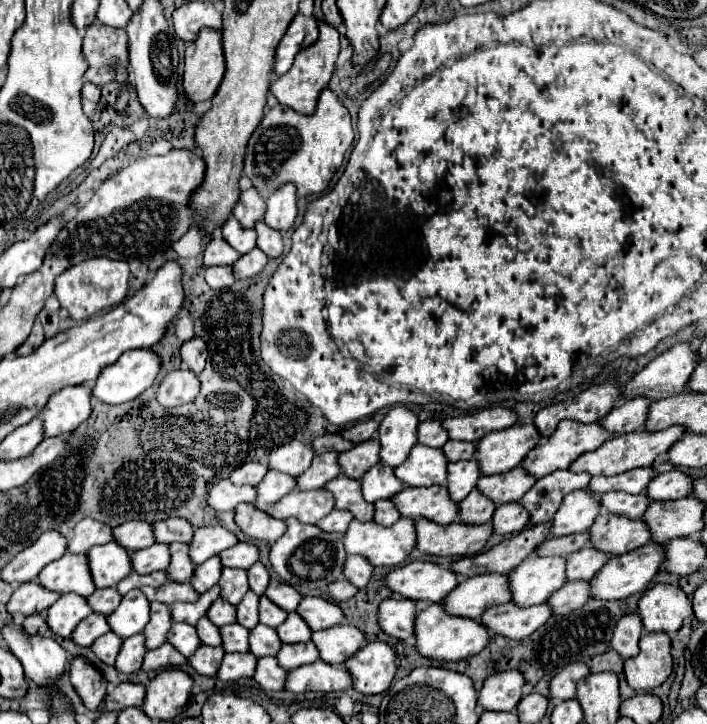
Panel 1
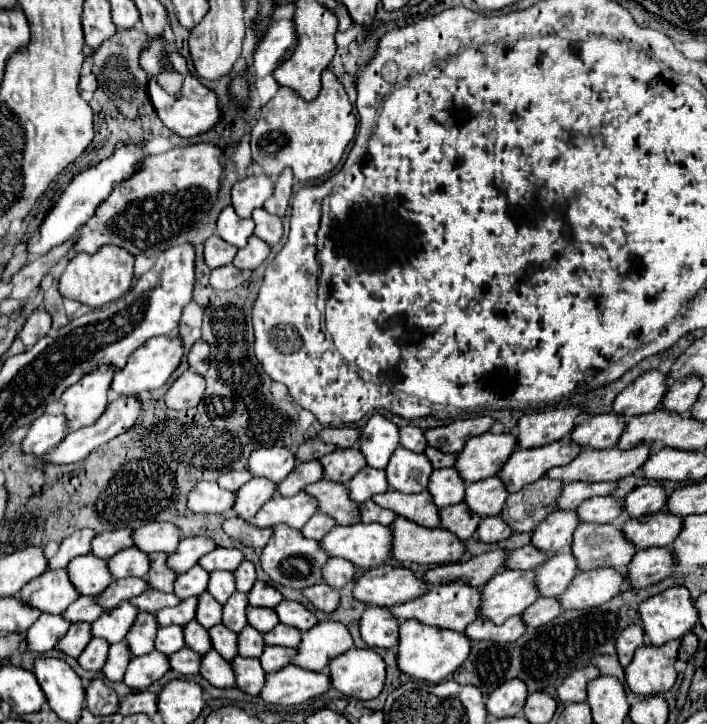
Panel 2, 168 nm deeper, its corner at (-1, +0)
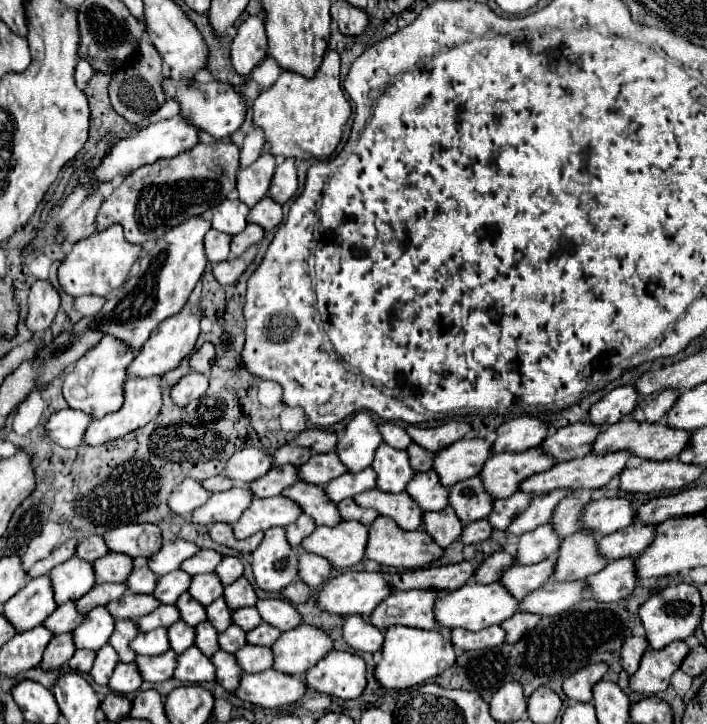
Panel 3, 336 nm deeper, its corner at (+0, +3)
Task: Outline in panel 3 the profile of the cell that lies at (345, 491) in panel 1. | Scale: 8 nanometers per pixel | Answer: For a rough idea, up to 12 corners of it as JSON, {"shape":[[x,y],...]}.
{"shape":[[296,482],[282,496],[318,526],[336,526],[336,504],[316,484]]}

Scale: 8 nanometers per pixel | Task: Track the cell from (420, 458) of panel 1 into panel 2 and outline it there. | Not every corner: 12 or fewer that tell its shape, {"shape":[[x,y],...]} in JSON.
{"shape":[[397,447],[385,473],[391,489],[421,493],[433,465]]}

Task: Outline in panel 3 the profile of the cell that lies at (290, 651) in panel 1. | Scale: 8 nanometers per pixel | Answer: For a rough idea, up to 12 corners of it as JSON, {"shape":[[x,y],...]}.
{"shape":[[242,646],[234,654],[242,672],[272,668],[272,652],[264,646]]}

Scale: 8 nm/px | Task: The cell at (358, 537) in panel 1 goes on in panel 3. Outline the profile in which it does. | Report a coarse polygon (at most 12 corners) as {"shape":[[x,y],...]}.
{"shape":[[340,522],[316,526],[302,540],[334,568],[364,558],[368,528]]}

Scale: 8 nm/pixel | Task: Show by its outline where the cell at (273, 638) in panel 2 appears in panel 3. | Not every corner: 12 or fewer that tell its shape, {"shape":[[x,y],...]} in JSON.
{"shape":[[270,624],[246,632],[248,644],[272,646],[282,632]]}

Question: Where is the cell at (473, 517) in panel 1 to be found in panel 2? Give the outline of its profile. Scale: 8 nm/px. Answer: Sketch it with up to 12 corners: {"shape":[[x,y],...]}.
{"shape":[[467,503],[441,509],[441,525],[467,541],[481,515]]}

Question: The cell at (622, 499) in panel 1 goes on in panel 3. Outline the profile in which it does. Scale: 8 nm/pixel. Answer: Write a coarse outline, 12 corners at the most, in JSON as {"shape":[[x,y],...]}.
{"shape":[[576,494],[562,498],[550,524],[564,538],[576,532],[584,504]]}

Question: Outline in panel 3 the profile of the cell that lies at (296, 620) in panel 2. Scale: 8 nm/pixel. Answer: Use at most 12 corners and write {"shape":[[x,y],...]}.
{"shape":[[284,598],[258,600],[260,618],[280,632],[300,624]]}

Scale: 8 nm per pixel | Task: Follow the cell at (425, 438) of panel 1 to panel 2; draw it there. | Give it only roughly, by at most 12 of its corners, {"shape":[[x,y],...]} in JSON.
{"shape":[[415,425],[401,427],[401,445],[423,453],[425,433]]}

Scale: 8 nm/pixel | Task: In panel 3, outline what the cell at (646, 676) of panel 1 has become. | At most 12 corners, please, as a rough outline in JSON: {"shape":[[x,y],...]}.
{"shape":[[686,642],[650,648],[630,678],[638,694],[658,694],[690,652]]}

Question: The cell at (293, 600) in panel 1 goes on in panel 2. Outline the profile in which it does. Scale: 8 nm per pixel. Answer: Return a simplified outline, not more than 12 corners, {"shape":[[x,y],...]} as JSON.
{"shape":[[265,581],[249,591],[249,605],[277,607],[283,595]]}

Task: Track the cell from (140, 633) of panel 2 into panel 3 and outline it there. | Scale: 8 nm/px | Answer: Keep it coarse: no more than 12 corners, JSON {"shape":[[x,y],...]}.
{"shape":[[118,620],[110,646],[120,662],[132,662],[136,652],[128,644],[136,638],[132,620]]}

